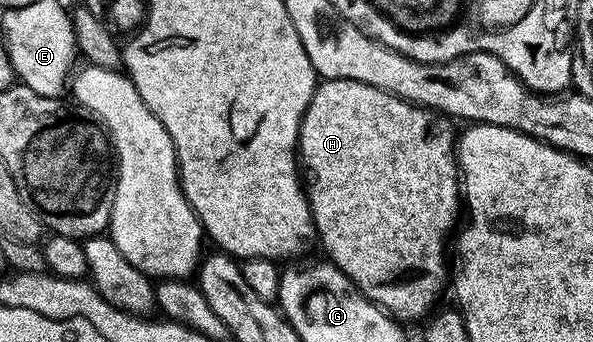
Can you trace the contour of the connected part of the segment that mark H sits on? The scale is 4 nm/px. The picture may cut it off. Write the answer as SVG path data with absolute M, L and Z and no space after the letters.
M323 80L322 83L316 87L313 98L309 102L309 106L305 110L303 115L303 121L299 127L299 151L297 153L302 167L311 171L311 188L309 184L309 199L311 202L311 217L315 219L315 235L318 243L323 243L323 248L327 251L325 254L326 259L338 267L341 271L347 275L352 282L355 283L359 291L376 304L379 308L382 308L384 312L390 314L395 320L399 322L406 322L405 320L419 320L422 321L424 317L428 315L440 303L439 295L443 292L443 287L448 287L449 284L449 268L447 272L447 235L451 231L456 231L457 225L461 220L461 177L459 174L459 166L457 163L457 132L454 127L443 128L443 132L435 132L435 124L431 124L431 109L421 108L418 104L408 104L407 101L397 98L396 96L390 96L385 90L377 90L373 86L365 86L361 82L353 82L352 80Z

